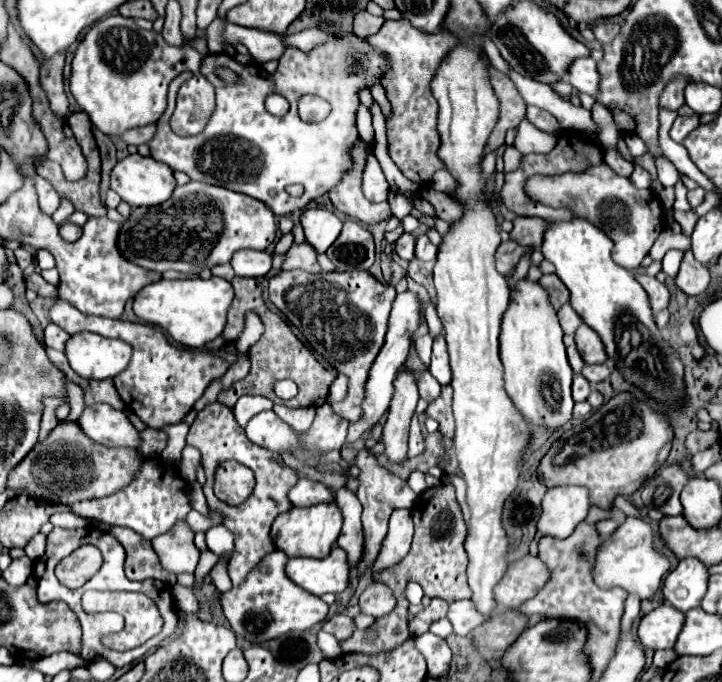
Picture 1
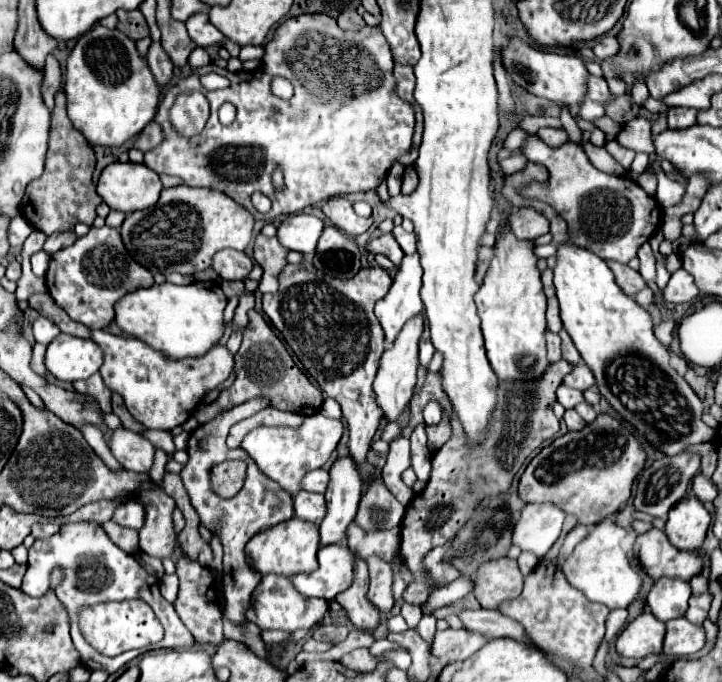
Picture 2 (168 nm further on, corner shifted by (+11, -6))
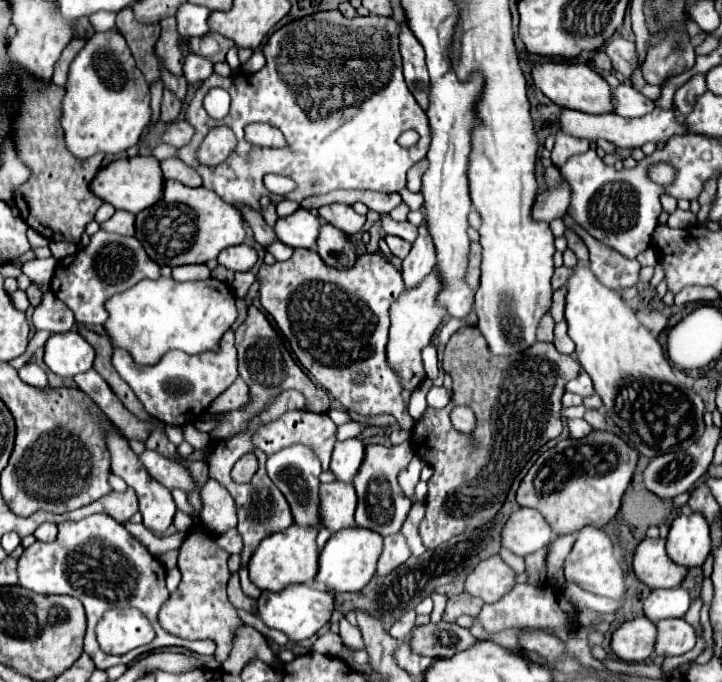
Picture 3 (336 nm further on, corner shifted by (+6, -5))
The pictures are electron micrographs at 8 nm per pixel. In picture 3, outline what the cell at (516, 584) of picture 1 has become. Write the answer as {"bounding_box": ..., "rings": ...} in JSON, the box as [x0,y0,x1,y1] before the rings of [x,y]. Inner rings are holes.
{"bounding_box":[464,556,516,602],"rings":[[[492,556],[482,560],[466,578],[464,590],[484,602],[498,602],[504,594],[514,588],[516,572],[500,558]]]}

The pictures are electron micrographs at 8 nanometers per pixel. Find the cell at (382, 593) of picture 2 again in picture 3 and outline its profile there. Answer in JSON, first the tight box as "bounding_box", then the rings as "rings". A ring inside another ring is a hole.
{"bounding_box":[376,534,410,578],"rings":[[[392,534],[384,538],[384,548],[382,554],[378,558],[378,568],[376,568],[376,576],[384,578],[388,574],[392,574],[398,566],[402,566],[406,560],[410,558],[410,550],[408,544],[404,540],[404,536],[400,534]]]}

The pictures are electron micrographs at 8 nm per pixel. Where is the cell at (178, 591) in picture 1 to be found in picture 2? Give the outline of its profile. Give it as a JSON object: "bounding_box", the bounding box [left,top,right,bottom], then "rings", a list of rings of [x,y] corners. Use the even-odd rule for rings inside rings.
{"bounding_box":[161,575,179,603],"rings":[[[163,575],[163,579],[161,579],[161,595],[163,595],[169,603],[175,601],[175,597],[177,597],[177,587],[179,587],[177,575]]]}

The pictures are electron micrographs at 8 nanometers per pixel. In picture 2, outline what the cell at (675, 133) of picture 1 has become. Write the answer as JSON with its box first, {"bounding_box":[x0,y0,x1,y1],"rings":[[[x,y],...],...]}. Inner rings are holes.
{"bounding_box":[667,107,697,129],"rings":[[[671,107],[669,113],[667,113],[667,121],[669,121],[671,129],[691,127],[691,125],[697,123],[695,117],[697,117],[697,111],[689,109],[689,107]]]}

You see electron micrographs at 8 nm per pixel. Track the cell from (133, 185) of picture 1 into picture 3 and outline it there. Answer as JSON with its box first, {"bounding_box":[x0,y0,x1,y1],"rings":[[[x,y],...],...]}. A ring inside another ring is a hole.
{"bounding_box":[90,156,164,214],"rings":[[[134,156],[134,158],[114,160],[106,168],[102,168],[90,186],[96,196],[100,196],[104,202],[112,204],[114,208],[138,214],[162,198],[164,176],[160,170],[160,162],[154,156]]]}

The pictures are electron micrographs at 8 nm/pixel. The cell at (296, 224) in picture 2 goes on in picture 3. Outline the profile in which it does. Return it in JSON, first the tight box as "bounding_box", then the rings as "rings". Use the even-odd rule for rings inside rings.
{"bounding_box":[274,208,320,248],"rings":[[[298,208],[294,214],[286,218],[278,218],[274,232],[280,242],[290,248],[316,248],[316,238],[320,230],[320,220],[312,212]]]}

